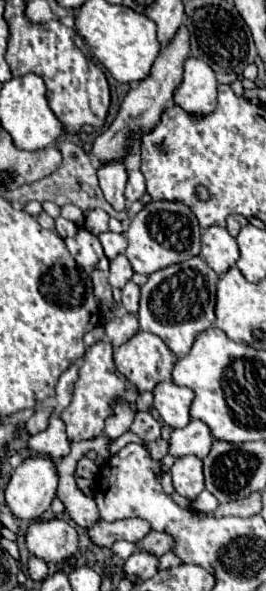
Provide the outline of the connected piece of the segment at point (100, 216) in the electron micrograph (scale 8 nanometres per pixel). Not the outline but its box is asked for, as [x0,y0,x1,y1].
[85,209,109,235]

